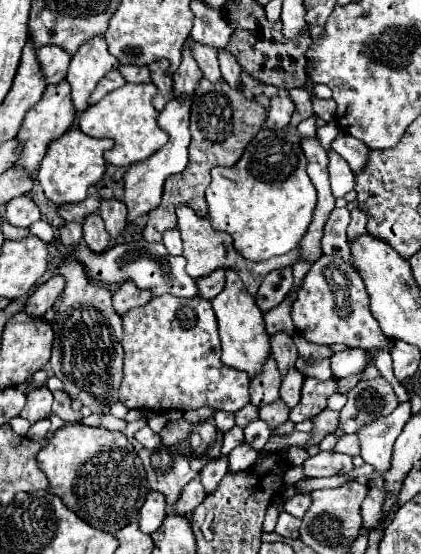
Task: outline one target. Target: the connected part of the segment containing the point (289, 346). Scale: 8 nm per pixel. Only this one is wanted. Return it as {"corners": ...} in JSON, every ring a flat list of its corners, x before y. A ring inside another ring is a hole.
{"corners":[[289,334,271,336,271,350,273,350,273,358,277,362,277,370,281,372,281,376,285,376,291,368,295,368,299,354,297,354,295,342]]}

